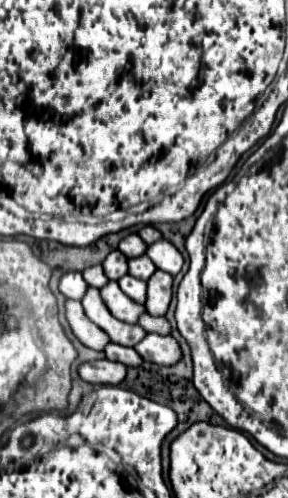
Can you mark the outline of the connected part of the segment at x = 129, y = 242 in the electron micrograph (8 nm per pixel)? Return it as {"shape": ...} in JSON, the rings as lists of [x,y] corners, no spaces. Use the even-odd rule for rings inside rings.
{"shape":[[[132,233],[132,235],[124,237],[124,239],[120,241],[120,245],[118,245],[118,249],[120,249],[128,259],[144,255],[146,247],[148,247],[148,245],[146,245],[146,243],[140,239],[140,235],[136,235],[136,233]]]}

